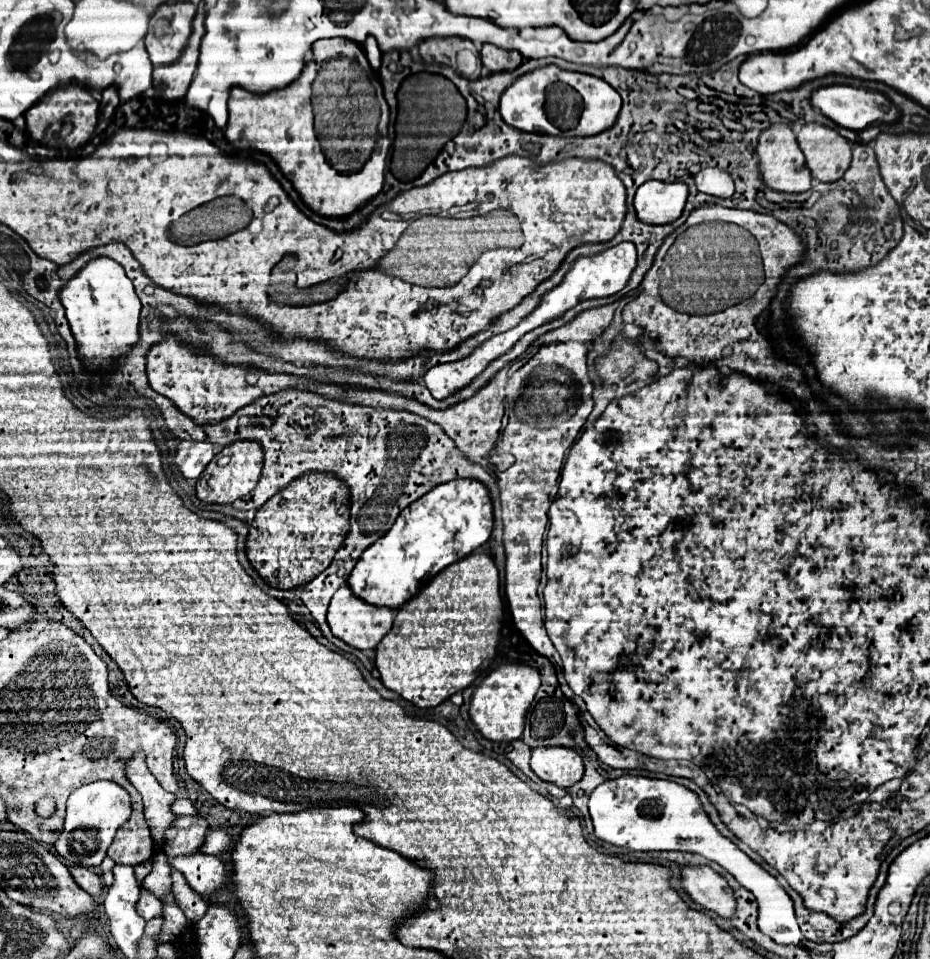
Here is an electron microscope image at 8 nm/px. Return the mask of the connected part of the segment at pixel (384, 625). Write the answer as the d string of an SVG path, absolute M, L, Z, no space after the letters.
M342 584L336 594L330 600L328 606L328 624L334 636L338 636L340 640L344 640L346 644L350 644L352 648L360 648L360 650L368 650L368 648L376 648L378 642L386 636L386 632L392 628L392 620L394 620L396 610L386 608L386 606L372 606L368 602L364 602L362 598L358 598L348 584Z

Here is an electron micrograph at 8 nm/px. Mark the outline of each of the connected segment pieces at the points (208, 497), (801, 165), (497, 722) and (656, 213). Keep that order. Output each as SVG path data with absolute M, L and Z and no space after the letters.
M236 440L230 446L224 446L212 462L204 468L200 478L196 480L196 494L202 502L216 502L216 504L230 504L238 498L244 498L250 494L262 474L264 466L264 454L262 446L256 440Z
M772 124L762 130L756 146L756 154L760 158L760 172L766 186L780 192L806 192L812 186L812 174L804 162L804 154L796 142L796 136L788 124Z
M502 664L492 670L474 690L470 702L470 718L480 734L494 742L518 740L524 730L526 712L540 688L540 672L526 664Z
M648 180L638 186L634 196L634 208L642 222L668 224L682 214L688 194L688 184L684 184L682 180Z

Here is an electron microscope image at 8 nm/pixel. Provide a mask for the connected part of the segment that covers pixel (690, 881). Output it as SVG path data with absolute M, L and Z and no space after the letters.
M708 866L684 868L682 870L682 888L694 902L702 908L716 912L724 920L736 916L736 898L728 882Z

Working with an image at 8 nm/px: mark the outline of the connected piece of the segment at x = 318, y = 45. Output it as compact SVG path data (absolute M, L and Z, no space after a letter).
M324 38L324 40L316 40L312 44L312 54L314 58L338 58L338 56L346 56L346 58L356 58L356 60L366 60L364 50L348 40L348 38Z

